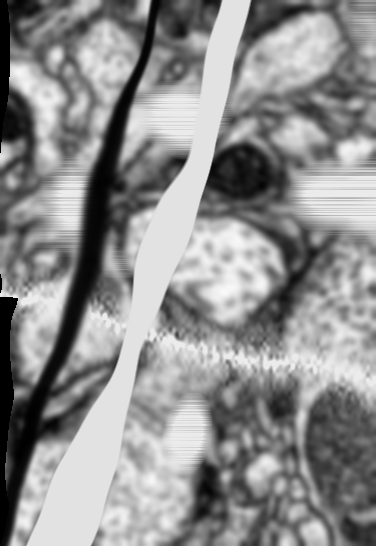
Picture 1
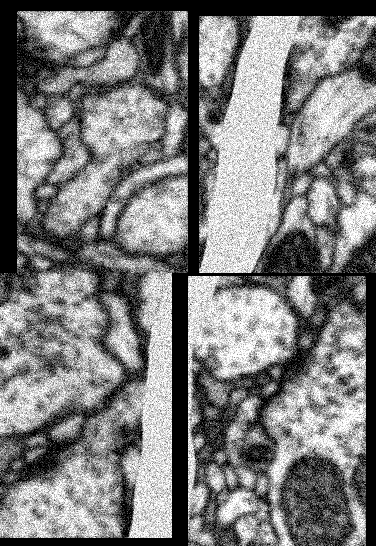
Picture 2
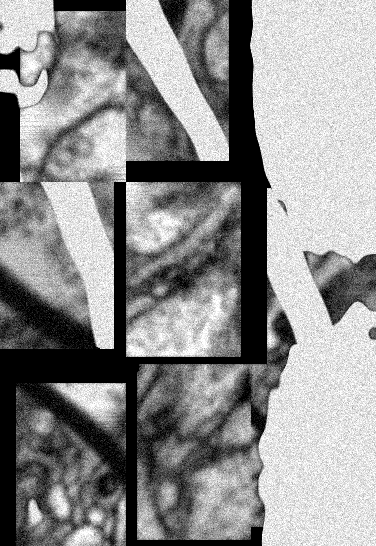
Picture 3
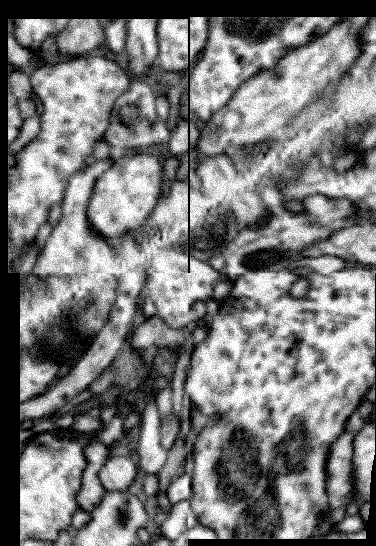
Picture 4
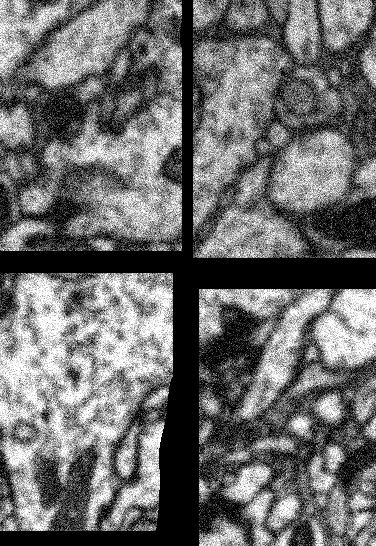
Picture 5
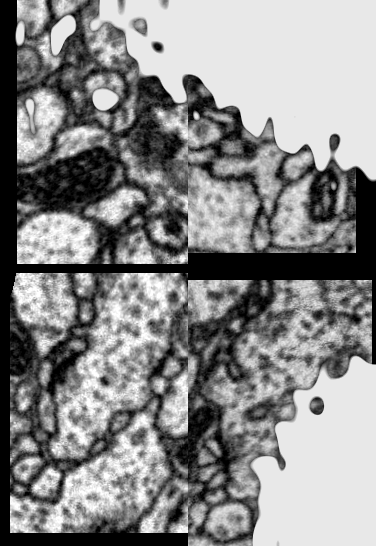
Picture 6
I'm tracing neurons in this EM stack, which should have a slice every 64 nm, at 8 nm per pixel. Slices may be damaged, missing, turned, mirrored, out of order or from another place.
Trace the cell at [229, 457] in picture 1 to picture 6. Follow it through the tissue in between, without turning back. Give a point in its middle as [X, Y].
[296, 166]

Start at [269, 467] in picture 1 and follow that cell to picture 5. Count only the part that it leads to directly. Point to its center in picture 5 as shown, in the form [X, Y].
[359, 502]

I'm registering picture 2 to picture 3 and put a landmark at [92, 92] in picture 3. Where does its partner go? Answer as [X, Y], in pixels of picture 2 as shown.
[306, 70]

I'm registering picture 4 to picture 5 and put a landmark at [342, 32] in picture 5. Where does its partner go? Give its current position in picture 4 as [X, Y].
[177, 55]

